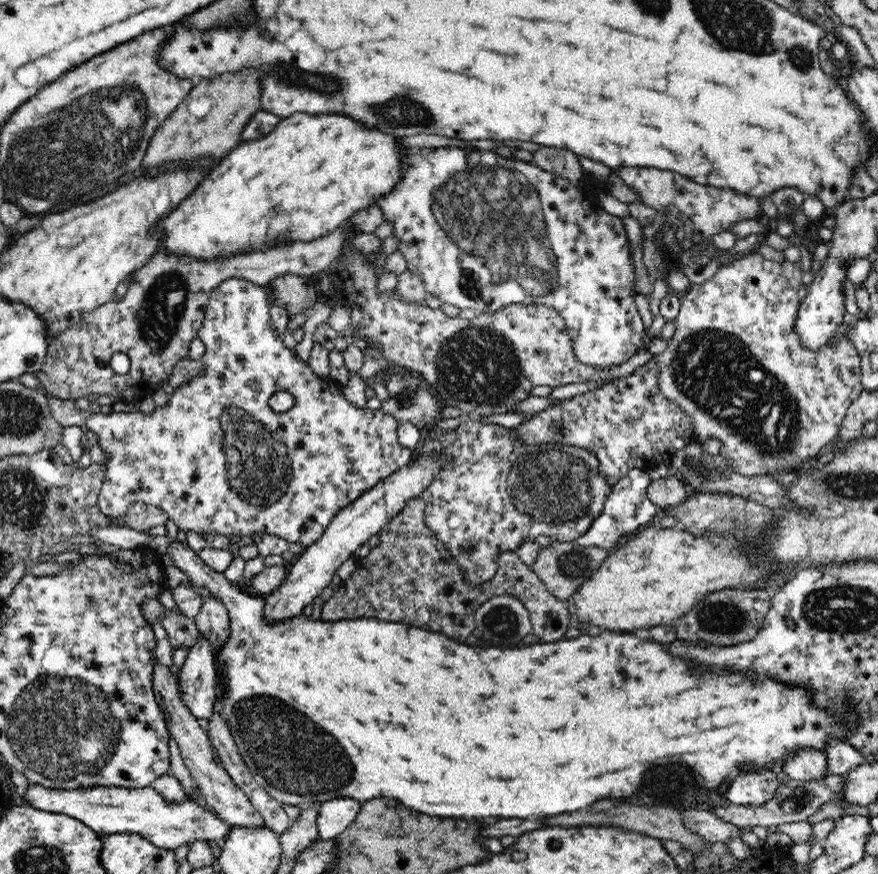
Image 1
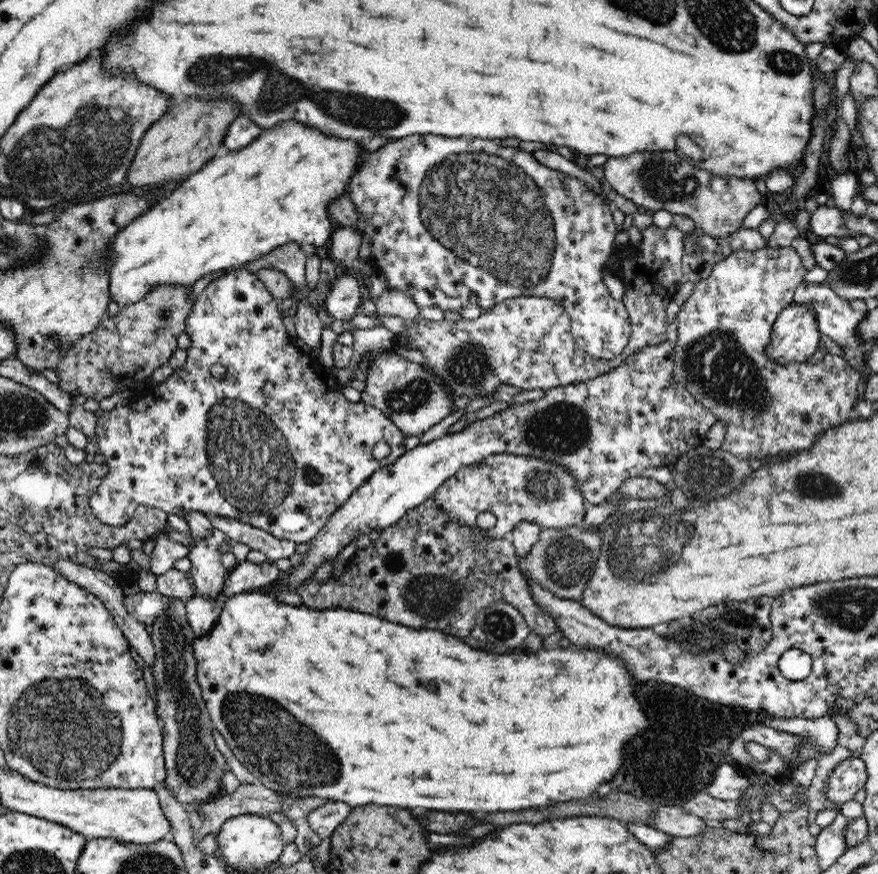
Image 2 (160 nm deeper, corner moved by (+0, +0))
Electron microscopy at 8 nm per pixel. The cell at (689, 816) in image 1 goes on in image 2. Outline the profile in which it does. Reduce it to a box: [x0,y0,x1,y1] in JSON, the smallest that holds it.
[650,806,708,837]

